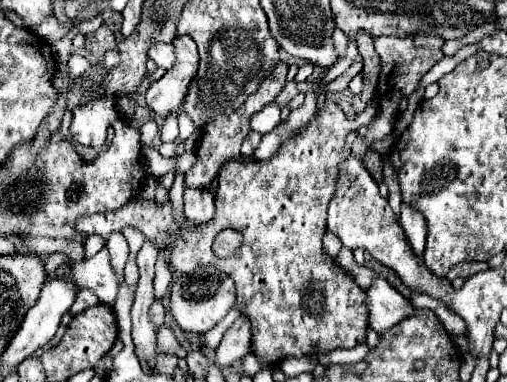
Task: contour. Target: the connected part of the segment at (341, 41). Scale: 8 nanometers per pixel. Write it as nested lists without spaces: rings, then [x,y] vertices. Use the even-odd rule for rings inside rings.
[[[334,30],[332,40],[334,40],[334,48],[336,48],[336,54],[338,54],[338,60],[342,60],[346,56],[348,38],[346,38],[346,34],[342,34],[342,30]]]

